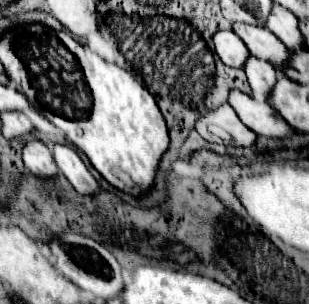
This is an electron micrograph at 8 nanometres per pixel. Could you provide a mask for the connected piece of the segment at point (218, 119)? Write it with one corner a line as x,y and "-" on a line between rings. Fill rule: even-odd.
224,104
214,112
208,112
200,118
200,122
196,124
196,132
208,140
208,142
216,142
222,146
254,146
256,144
256,134
246,128
240,118
234,114
232,106

